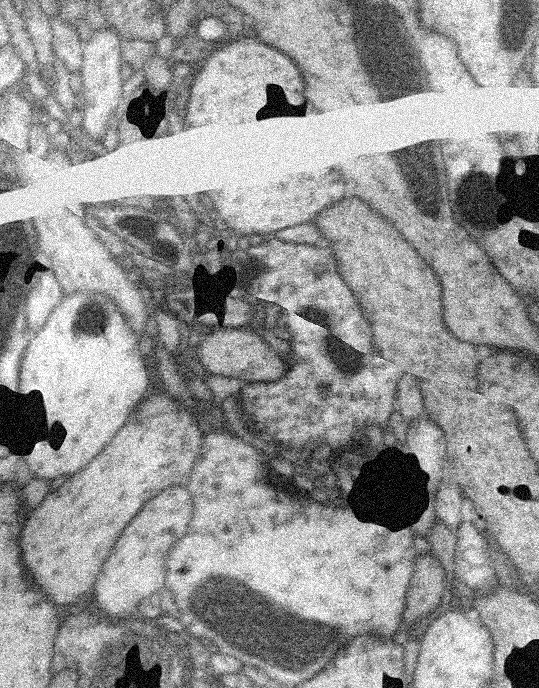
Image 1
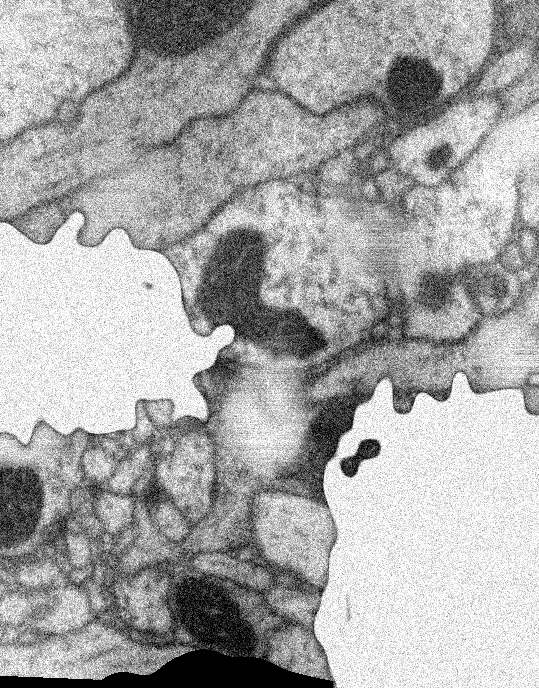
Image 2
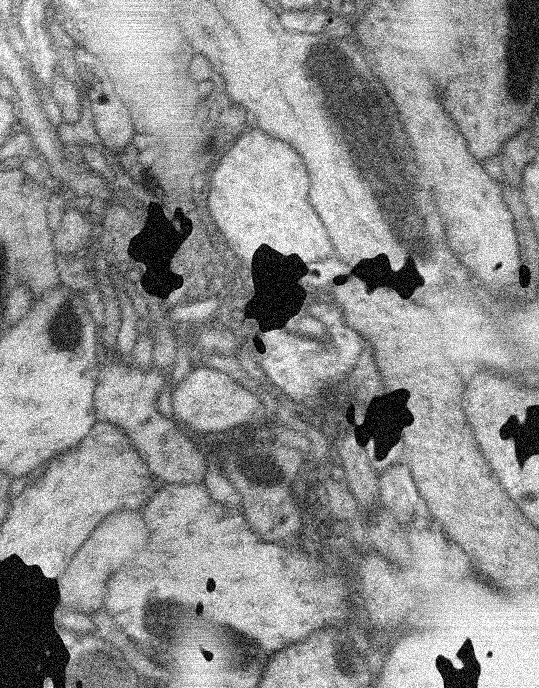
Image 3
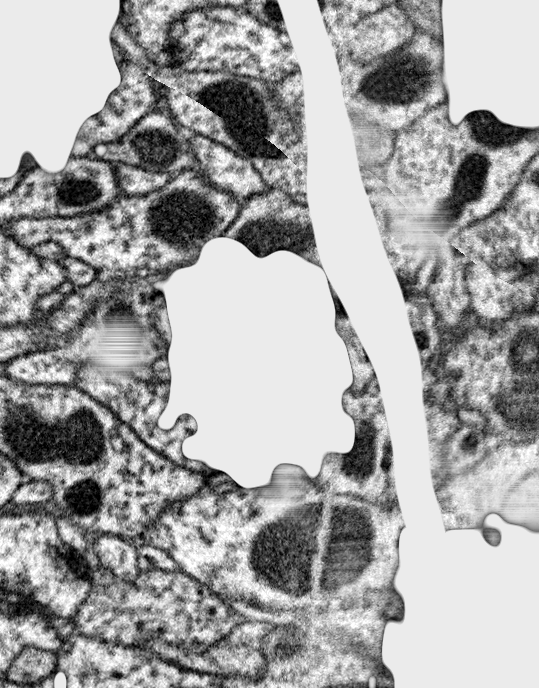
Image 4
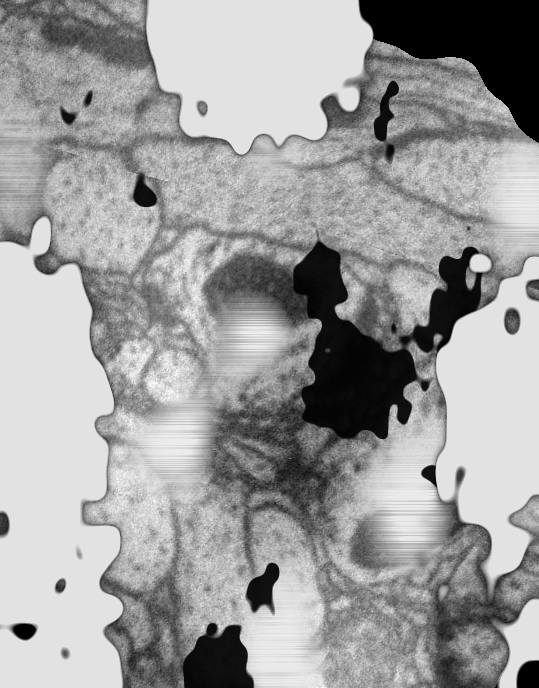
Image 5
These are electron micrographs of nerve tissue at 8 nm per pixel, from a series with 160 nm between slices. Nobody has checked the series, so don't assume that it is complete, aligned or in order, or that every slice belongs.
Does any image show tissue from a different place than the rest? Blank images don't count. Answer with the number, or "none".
4

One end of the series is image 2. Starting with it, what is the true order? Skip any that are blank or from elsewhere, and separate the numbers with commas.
2, 5, 1, 3

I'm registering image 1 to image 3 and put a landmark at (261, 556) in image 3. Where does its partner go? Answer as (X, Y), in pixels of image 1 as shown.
(303, 532)

